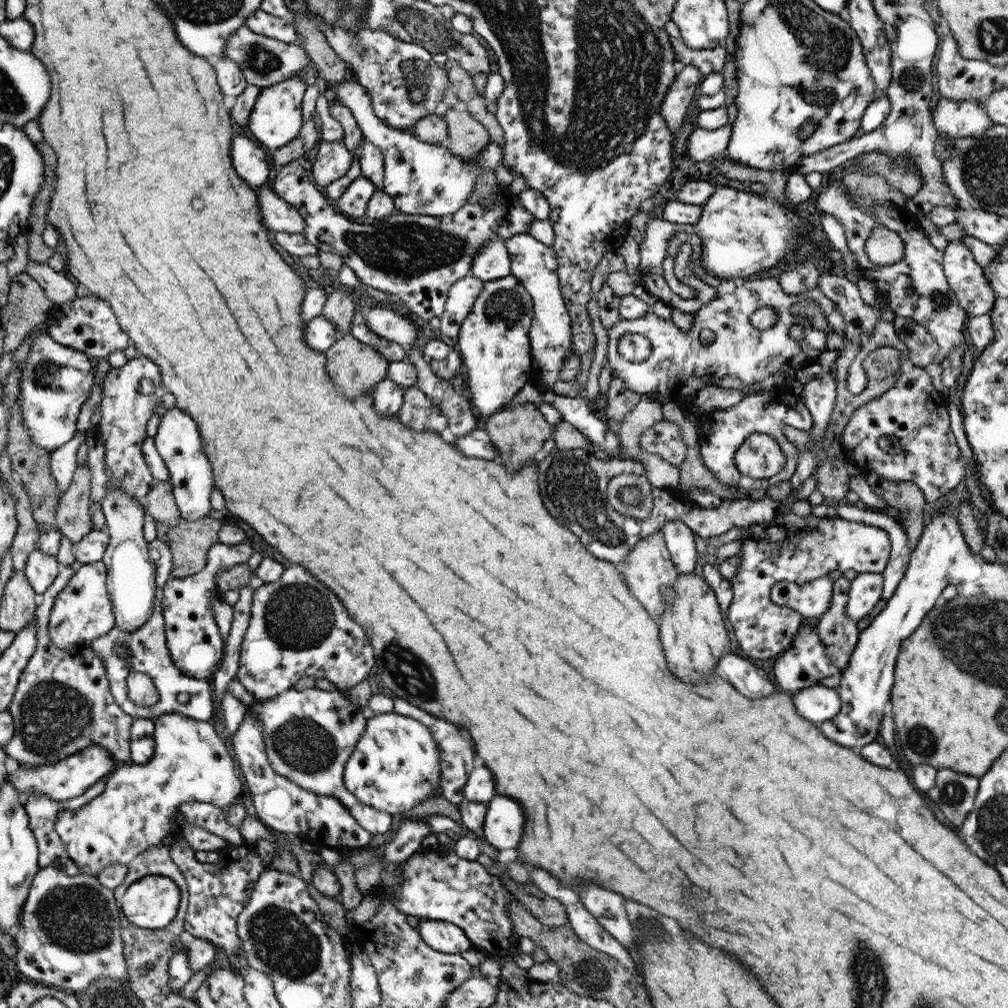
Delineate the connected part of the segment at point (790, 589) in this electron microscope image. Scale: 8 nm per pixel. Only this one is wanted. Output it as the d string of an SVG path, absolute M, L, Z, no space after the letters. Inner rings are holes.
M827 576L798 584L780 581L771 588L771 599L780 606L793 608L803 618L819 620L830 606L833 582Z

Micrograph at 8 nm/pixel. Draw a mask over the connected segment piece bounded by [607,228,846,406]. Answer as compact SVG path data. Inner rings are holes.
M675 228L671 241L666 246L668 260L674 258L674 275L696 291L694 298L678 301L676 304L676 308L682 312L695 313L695 319L688 332L678 329L671 319L663 319L652 312L638 319L620 319L614 327L607 330L609 336L607 365L612 368L613 376L623 380L626 388L632 392L651 395L662 405L674 403L681 406L686 402L686 398L694 396L701 388L716 385L716 382L726 374L732 374L744 385L749 385L766 380L770 374L782 373L786 367L799 370L813 364L820 354L827 350L828 332L815 329L808 319L790 311L794 304L803 300L818 302L830 330L840 334L845 331L846 321L842 313L836 303L833 303L819 287L789 295L783 291L776 277L761 275L752 279L718 278L711 275L702 265L699 254L702 250L698 235L683 232L678 228ZM765 306L771 306L777 312L778 320L774 326L758 330L751 323L751 316ZM792 324L800 324L804 328L804 338L792 339L790 336ZM704 328L714 332L712 343L702 343L701 332ZM626 333L642 334L650 340L651 353L640 364L626 362L618 353L618 340Z

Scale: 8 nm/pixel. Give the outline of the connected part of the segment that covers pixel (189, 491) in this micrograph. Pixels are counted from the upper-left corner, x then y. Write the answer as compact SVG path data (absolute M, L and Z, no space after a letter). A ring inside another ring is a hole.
M178 407L168 409L160 418L160 425L154 444L159 456L164 460L170 475L173 496L179 508L181 518L196 522L206 518L212 510L210 497L216 489L215 474L208 455L204 454L203 438L200 438L199 423L196 423L187 411Z

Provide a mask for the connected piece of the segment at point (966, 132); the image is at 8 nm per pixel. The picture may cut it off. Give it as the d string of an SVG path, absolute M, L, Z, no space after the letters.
M944 97L933 110L933 123L938 133L955 138L982 136L995 125L977 101L956 101Z

